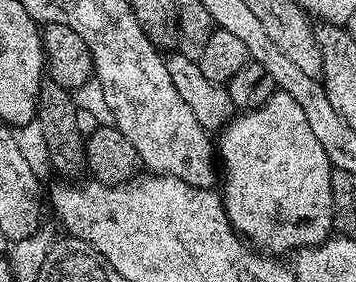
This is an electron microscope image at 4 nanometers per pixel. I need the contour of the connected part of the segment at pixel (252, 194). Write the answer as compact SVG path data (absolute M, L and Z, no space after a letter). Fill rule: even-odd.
M278 90L260 108L235 117L220 137L216 150L220 155L222 207L230 225L251 247L267 246L271 255L282 256L285 250L319 246L331 237L332 167L300 104L288 92Z

